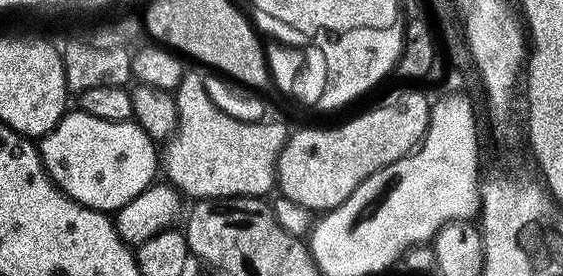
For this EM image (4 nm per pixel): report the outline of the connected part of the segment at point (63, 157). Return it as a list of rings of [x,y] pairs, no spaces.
[[[77,108],[63,114],[53,130],[40,142],[42,163],[45,164],[52,181],[72,200],[103,212],[117,212],[152,185],[156,178],[154,173],[159,173],[160,170],[160,154],[154,149],[156,149],[154,139],[145,134],[137,122],[96,120],[96,116],[88,116]]]

